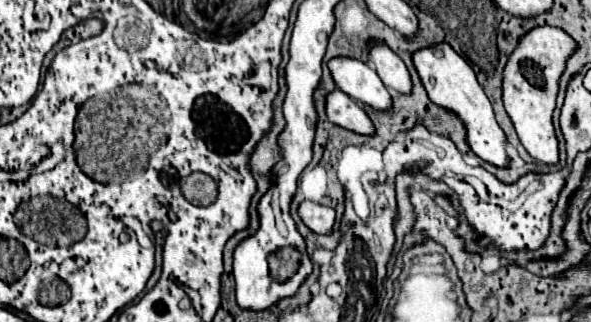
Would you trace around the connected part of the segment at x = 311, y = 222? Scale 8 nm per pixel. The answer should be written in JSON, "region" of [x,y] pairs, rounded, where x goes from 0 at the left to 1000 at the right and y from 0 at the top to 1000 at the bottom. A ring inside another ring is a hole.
{"region":[[[530,624],[506,630],[506,674],[530,724],[560,724],[560,699],[567,680],[567,655],[560,643],[547,643]]]}

